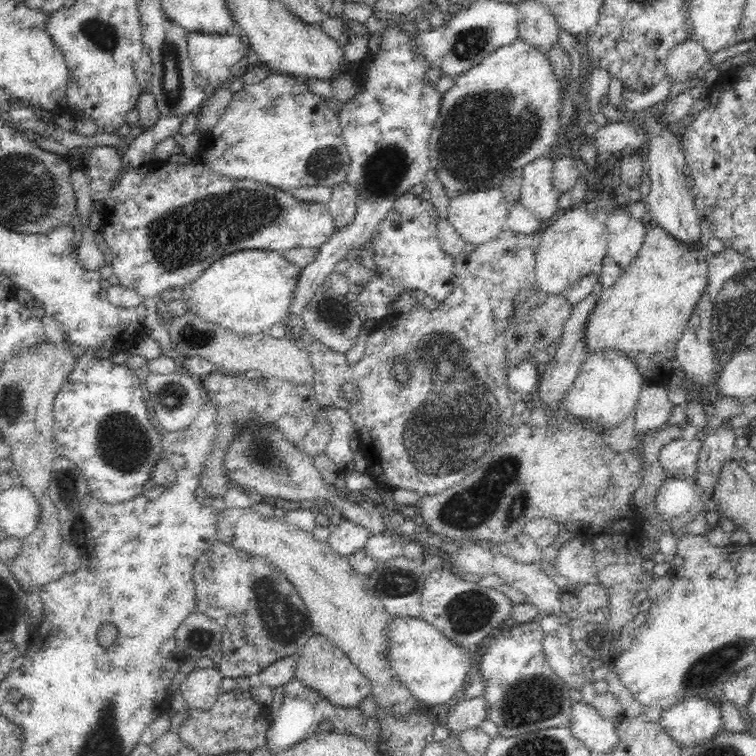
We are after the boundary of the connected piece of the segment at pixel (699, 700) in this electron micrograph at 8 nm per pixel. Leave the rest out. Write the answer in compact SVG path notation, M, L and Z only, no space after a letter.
M688 696L660 713L660 726L682 747L693 748L722 732L722 713L711 697Z

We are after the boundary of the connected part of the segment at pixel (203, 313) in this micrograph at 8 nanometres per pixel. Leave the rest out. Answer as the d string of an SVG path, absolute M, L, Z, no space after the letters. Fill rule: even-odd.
M246 249L223 256L210 264L202 274L184 287L182 300L187 310L200 318L223 326L236 334L267 334L272 326L283 324L289 314L289 306L294 300L294 290L301 275L301 268L290 263L282 253L262 249Z

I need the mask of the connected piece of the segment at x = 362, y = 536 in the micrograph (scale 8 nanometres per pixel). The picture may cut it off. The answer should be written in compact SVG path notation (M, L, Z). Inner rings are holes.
M343 520L327 538L329 547L342 557L350 557L354 552L364 549L370 538L367 530L348 520Z

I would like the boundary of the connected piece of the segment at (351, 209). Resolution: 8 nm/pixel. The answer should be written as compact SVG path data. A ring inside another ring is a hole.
M346 181L331 187L330 200L325 204L334 217L336 230L344 228L354 220L356 214L357 190Z

